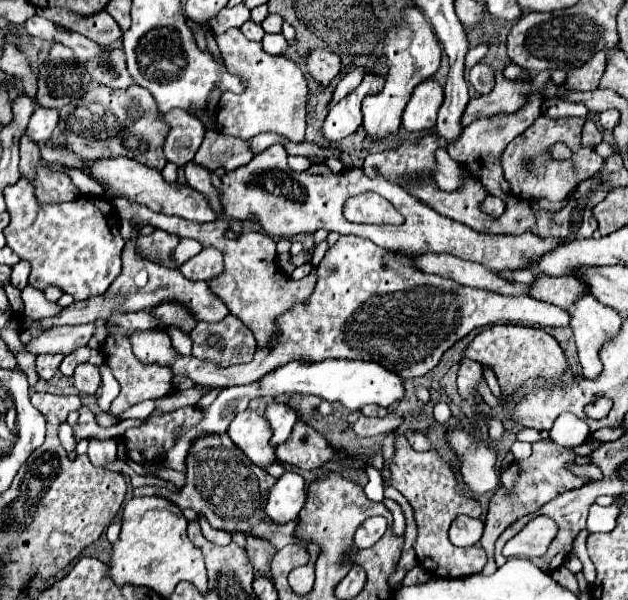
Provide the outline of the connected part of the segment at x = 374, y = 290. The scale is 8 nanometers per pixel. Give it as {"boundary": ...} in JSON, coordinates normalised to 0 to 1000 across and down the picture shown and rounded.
{"boundary":[[[543,395],[505,445],[505,475],[489,502],[463,512],[441,535],[441,558],[422,578],[409,578],[400,605],[349,612],[342,605],[260,602],[279,625],[333,645],[393,642],[460,602],[575,598],[597,602],[632,622],[642,635],[686,618],[702,592],[760,545],[788,538],[846,538],[858,545],[906,542],[900,515],[839,492],[804,495],[772,482],[737,478],[718,465],[680,458],[648,438],[645,428],[616,422],[591,402]]]}

